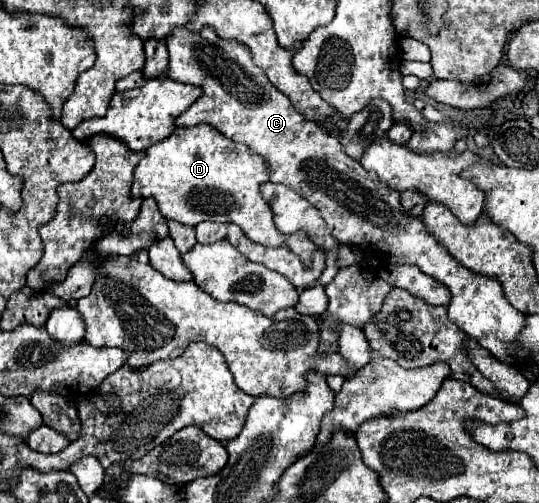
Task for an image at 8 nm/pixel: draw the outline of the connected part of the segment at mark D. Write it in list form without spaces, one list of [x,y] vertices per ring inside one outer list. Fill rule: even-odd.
[[[199,124],[177,128],[171,136],[145,150],[145,156],[135,166],[131,198],[155,198],[167,220],[179,220],[189,226],[203,220],[237,224],[253,242],[263,246],[287,244],[305,264],[309,264],[311,254],[317,248],[305,232],[281,234],[275,228],[271,208],[259,192],[259,186],[267,180],[267,164],[261,156],[251,154],[245,144],[225,138],[211,126]]]

